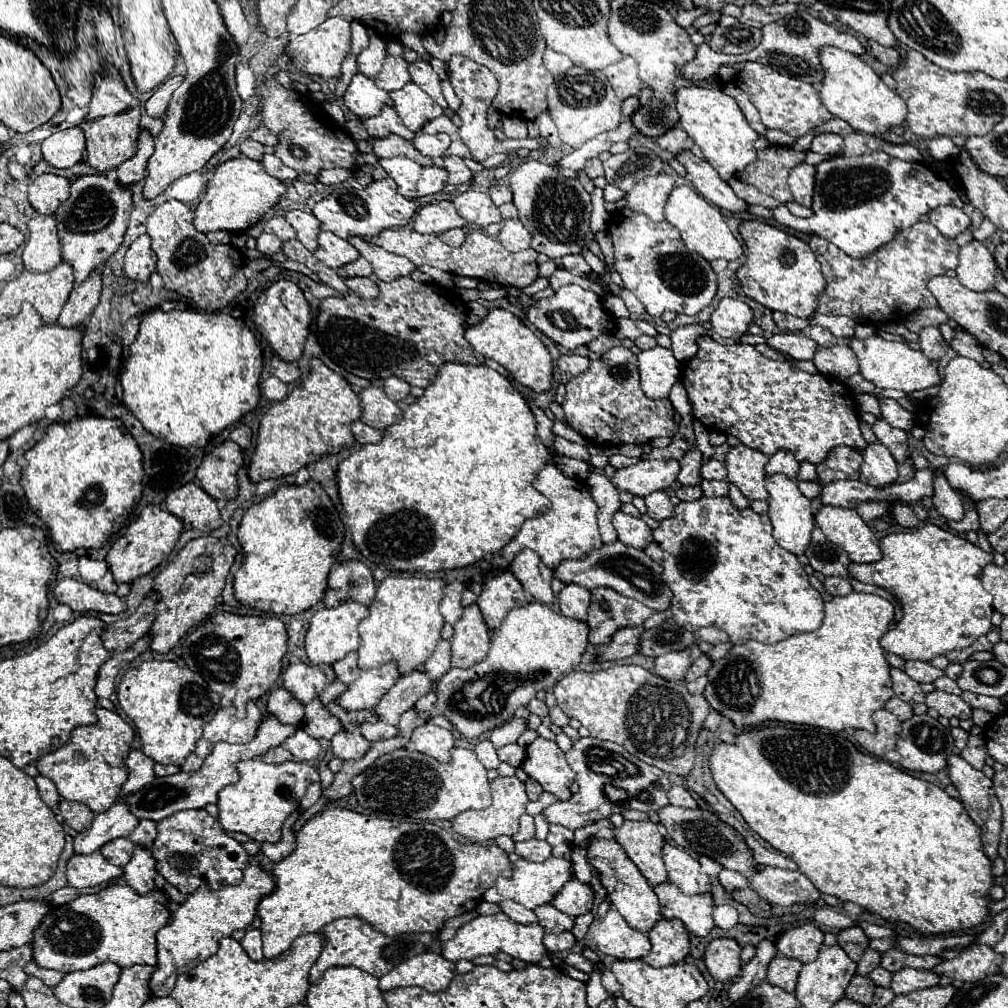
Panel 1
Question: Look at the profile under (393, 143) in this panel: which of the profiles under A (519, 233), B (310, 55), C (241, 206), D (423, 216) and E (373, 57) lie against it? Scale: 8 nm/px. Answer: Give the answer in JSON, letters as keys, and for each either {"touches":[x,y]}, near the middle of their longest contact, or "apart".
{"A":"apart","B":"apart","C":"apart","D":"apart","E":"apart"}

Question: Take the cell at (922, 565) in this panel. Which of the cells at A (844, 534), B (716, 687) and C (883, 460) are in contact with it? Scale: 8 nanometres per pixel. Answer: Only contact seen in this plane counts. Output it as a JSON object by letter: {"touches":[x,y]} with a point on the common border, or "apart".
{"A":{"touches":[875,560]},"B":{"touches":[880,641]},"C":"apart"}

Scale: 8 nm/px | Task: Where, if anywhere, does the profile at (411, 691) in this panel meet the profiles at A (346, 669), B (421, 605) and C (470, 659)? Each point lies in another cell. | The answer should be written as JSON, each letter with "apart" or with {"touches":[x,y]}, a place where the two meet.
{"A":"apart","B":{"touches":[411,672]},"C":"apart"}

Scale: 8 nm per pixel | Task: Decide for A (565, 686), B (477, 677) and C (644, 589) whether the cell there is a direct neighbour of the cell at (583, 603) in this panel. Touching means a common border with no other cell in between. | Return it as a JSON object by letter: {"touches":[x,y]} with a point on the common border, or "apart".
{"A":"apart","B":{"touches":[572,617]},"C":{"touches":[578,584]}}

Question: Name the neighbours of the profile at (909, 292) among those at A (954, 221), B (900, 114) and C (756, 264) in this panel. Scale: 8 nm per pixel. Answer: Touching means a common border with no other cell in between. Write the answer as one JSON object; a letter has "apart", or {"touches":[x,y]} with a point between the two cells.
{"A":{"touches":[939,230]},"B":"apart","C":{"touches":[822,274]}}

